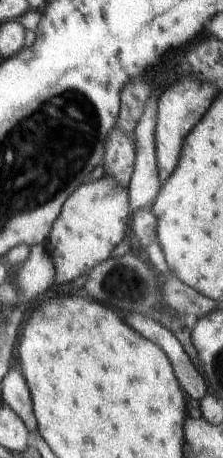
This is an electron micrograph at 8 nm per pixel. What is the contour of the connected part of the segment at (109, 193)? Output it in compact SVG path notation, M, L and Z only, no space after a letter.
M102 177L82 184L62 206L48 239L43 241L44 251L54 265L54 285L72 283L97 264L106 261L114 248L126 235L131 221L128 187L122 187L114 177Z

